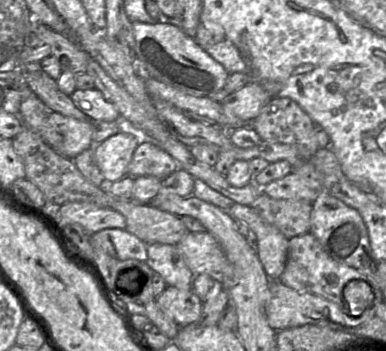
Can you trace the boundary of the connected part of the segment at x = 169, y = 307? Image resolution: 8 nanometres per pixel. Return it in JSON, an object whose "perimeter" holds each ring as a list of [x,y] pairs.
{"perimeter":[[[167,286],[156,302],[178,326],[196,324],[203,307],[203,301],[192,289],[184,291],[173,286]]]}

